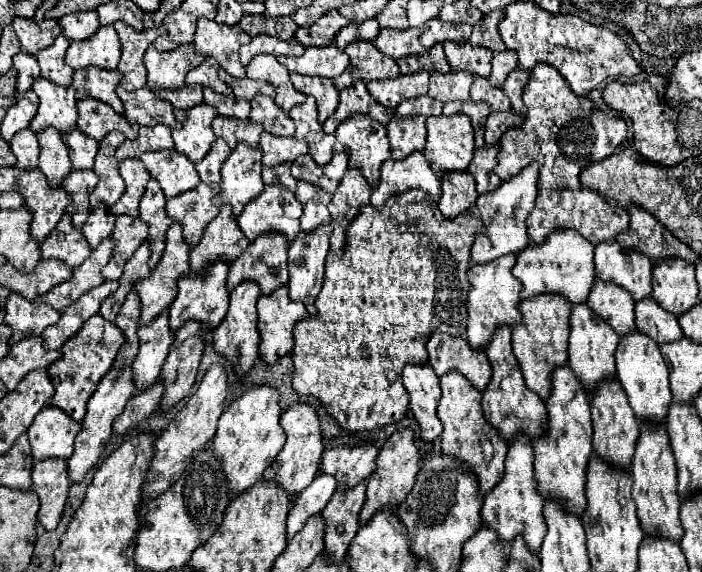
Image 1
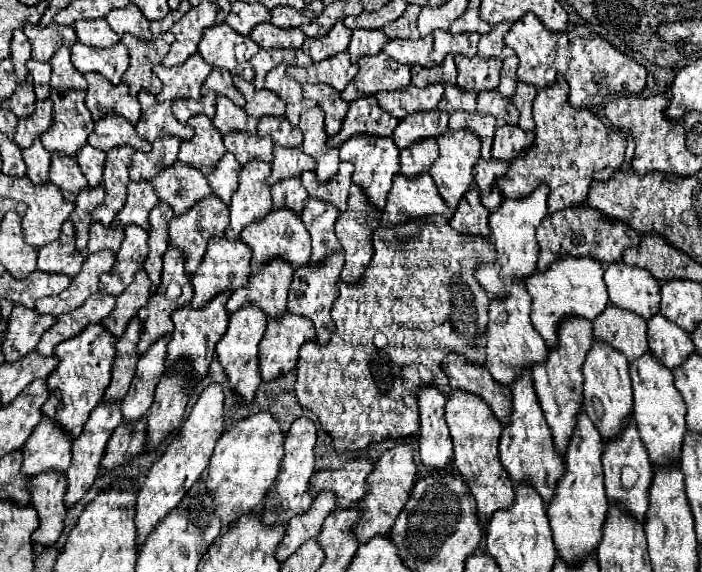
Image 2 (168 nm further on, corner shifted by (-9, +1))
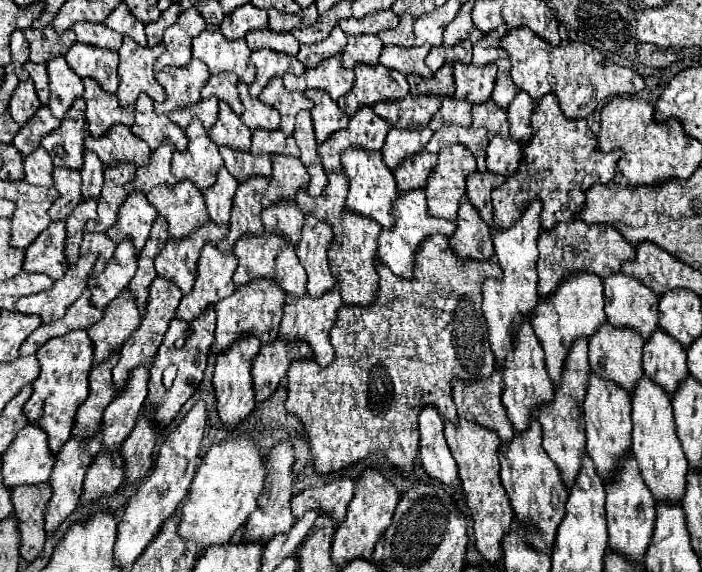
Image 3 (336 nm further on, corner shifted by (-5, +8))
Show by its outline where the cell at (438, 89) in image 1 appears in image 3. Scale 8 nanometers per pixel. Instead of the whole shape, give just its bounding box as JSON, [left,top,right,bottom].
[428,98,472,130]

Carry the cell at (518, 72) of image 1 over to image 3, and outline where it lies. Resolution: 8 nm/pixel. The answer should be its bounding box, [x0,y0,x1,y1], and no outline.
[508,90,534,144]

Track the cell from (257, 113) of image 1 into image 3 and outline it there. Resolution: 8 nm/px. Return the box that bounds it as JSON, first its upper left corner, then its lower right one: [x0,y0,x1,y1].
[250,130,300,154]

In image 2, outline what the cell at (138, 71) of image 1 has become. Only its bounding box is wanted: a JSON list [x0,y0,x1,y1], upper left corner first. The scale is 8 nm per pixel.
[120,33,174,97]

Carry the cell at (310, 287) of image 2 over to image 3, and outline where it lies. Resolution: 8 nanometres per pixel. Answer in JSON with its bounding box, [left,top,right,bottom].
[280,288,342,366]

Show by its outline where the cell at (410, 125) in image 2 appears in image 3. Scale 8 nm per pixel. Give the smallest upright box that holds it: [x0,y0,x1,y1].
[382,126,432,170]

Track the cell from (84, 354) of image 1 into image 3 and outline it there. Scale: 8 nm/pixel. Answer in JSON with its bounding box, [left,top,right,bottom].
[24,330,94,454]

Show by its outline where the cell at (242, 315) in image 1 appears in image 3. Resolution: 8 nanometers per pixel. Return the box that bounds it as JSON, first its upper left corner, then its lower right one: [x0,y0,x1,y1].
[214,338,260,428]

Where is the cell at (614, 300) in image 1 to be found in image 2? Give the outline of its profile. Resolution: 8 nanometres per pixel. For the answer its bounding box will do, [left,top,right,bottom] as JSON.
[594,305,648,363]

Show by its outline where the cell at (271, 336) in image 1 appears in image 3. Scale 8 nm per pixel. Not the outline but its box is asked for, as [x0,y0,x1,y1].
[252,336,312,402]

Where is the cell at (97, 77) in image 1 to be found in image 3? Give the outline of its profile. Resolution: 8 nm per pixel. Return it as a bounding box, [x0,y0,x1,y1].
[82,78,134,136]

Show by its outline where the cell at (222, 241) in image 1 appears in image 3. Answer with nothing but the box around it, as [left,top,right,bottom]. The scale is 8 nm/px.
[176,244,236,320]

